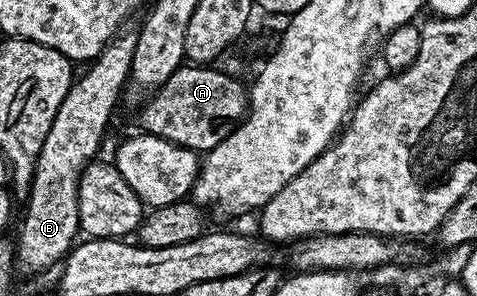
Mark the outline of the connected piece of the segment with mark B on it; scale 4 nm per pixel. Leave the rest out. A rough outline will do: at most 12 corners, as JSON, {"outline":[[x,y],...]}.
{"outline":[[115,36],[41,137],[16,235],[19,273],[79,239],[78,181],[127,87]]}

